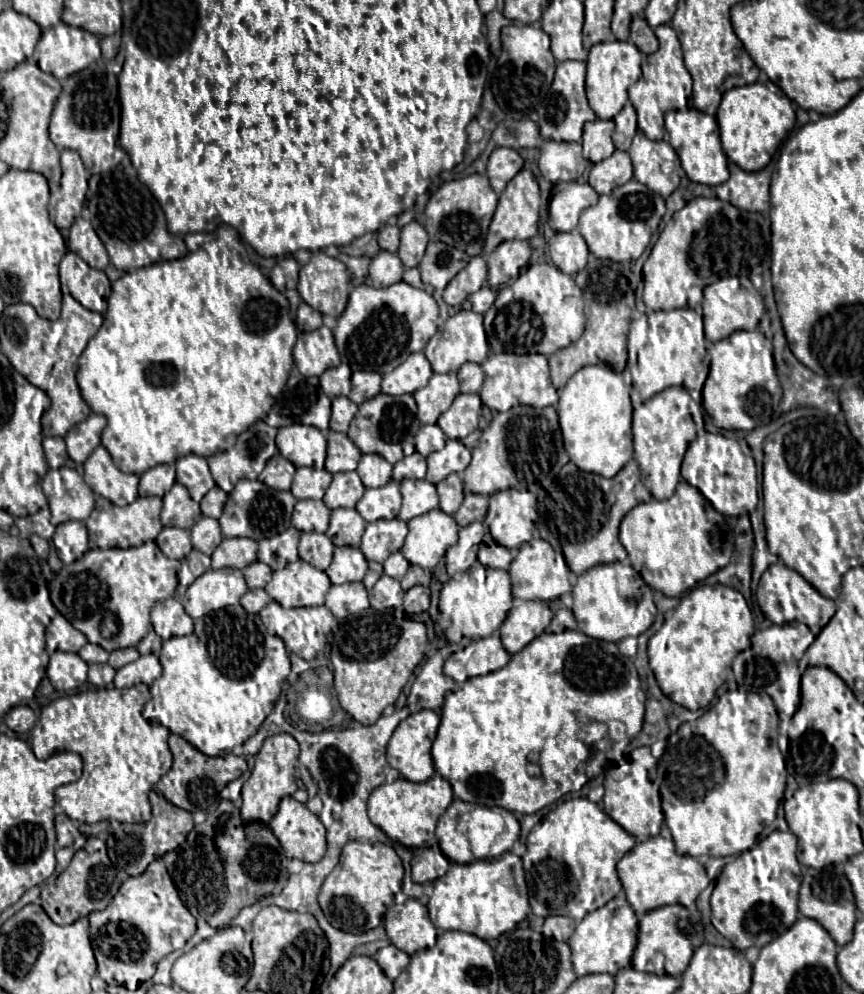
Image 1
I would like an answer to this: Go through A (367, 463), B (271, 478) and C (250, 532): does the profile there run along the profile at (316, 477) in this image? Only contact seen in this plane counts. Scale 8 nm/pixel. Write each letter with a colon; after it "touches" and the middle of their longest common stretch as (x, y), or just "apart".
A: apart
B: touches (292, 479)
C: touches (292, 495)

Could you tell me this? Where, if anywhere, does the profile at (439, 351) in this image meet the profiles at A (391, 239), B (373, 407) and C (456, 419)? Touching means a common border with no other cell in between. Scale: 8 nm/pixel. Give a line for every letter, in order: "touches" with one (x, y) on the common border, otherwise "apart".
A: apart
B: apart
C: apart

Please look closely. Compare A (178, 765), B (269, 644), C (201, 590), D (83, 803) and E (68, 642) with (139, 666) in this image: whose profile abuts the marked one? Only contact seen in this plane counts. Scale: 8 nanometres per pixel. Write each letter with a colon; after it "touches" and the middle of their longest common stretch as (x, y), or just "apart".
A: apart
B: touches (161, 670)
C: apart
D: touches (130, 686)
E: apart

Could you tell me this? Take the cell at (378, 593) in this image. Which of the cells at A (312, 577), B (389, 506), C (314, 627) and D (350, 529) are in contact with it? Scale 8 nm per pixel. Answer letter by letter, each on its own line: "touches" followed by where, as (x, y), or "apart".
A: apart
B: apart
C: apart
D: apart

